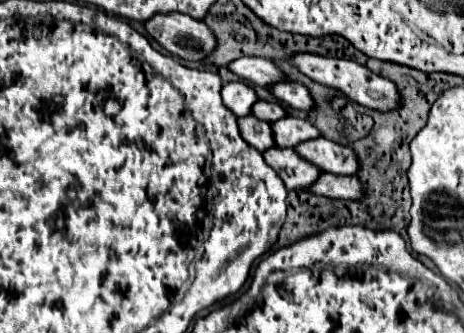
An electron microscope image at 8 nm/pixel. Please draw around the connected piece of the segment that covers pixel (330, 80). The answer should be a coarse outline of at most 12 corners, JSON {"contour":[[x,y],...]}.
{"contour":[[298,53],[292,63],[326,87],[376,109],[400,107],[398,87],[370,69]]}

